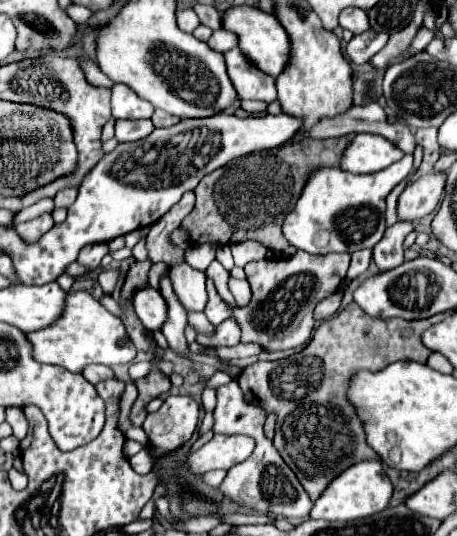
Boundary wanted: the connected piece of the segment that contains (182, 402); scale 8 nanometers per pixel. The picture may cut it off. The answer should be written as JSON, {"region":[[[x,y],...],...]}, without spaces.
{"region":[[[167,396],[163,406],[147,414],[143,430],[155,444],[155,458],[177,450],[191,438],[199,422],[199,404],[189,396]]]}

